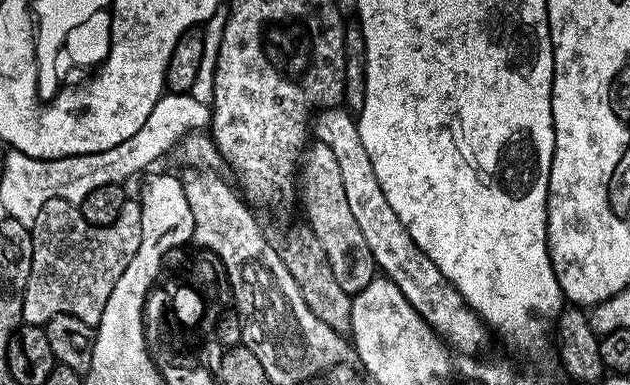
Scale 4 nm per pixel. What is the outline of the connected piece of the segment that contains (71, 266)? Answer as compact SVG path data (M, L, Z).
M53 198L40 208L38 219L32 224L30 239L34 245L34 257L30 263L30 278L26 281L26 291L22 297L22 322L27 326L45 327L48 320L57 314L71 314L84 324L97 327L98 321L104 316L104 304L108 304L108 296L112 296L112 288L116 288L116 280L128 268L132 256L140 248L142 239L142 203L138 200L127 200L124 212L112 226L97 231L98 239L86 246L86 262L78 259L78 226L80 227L80 210L75 203L63 198Z

